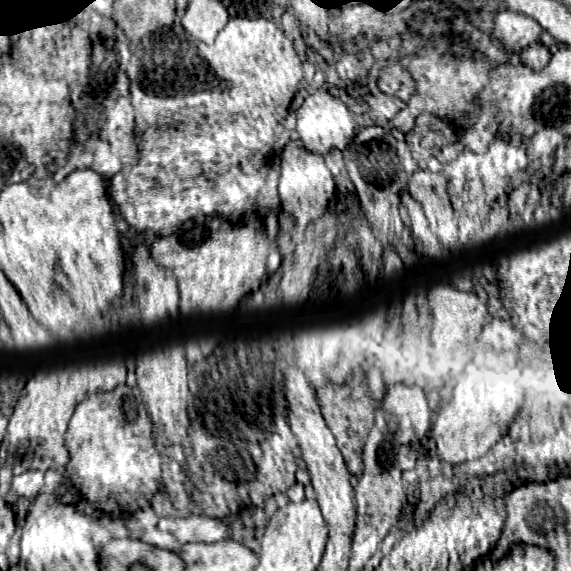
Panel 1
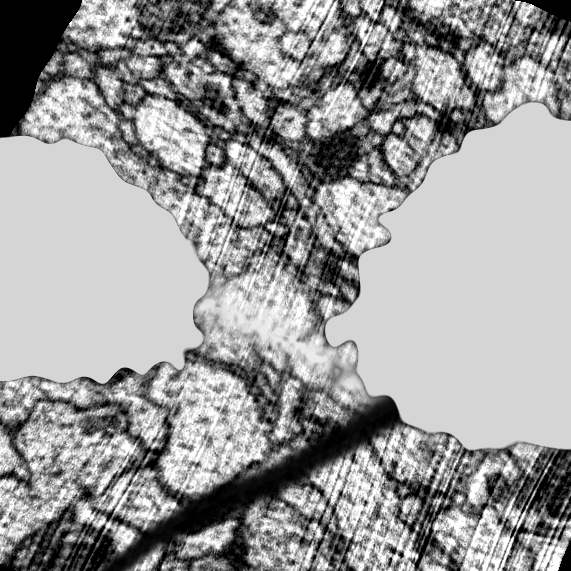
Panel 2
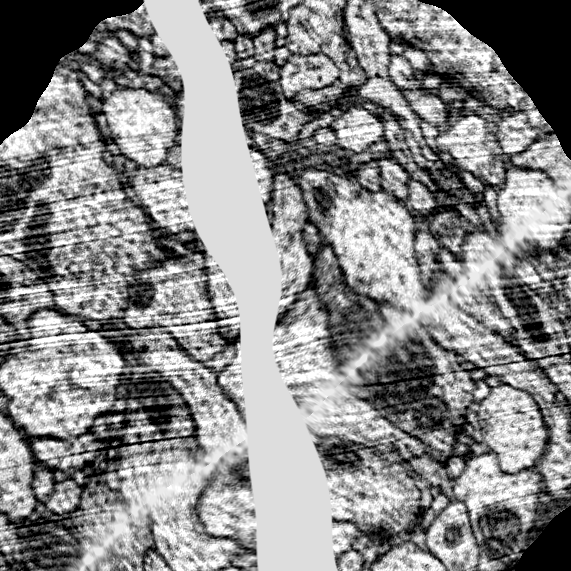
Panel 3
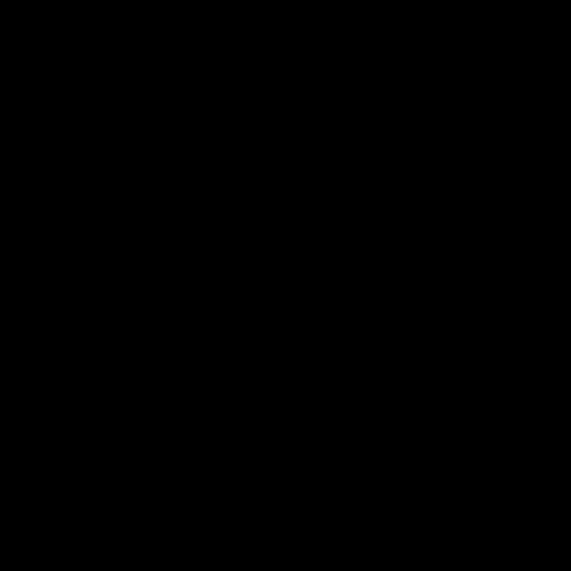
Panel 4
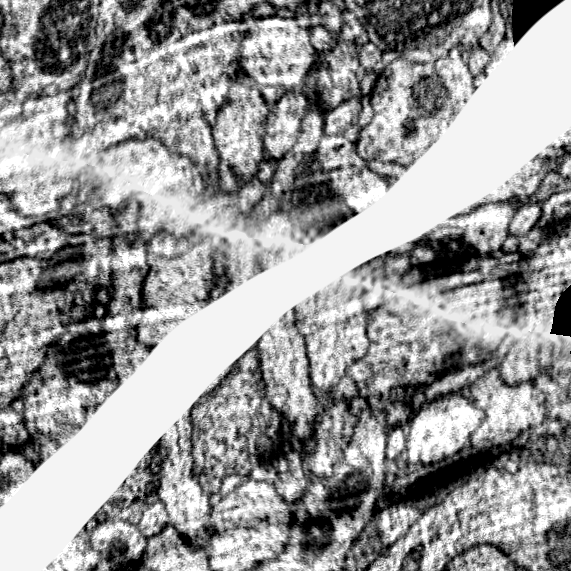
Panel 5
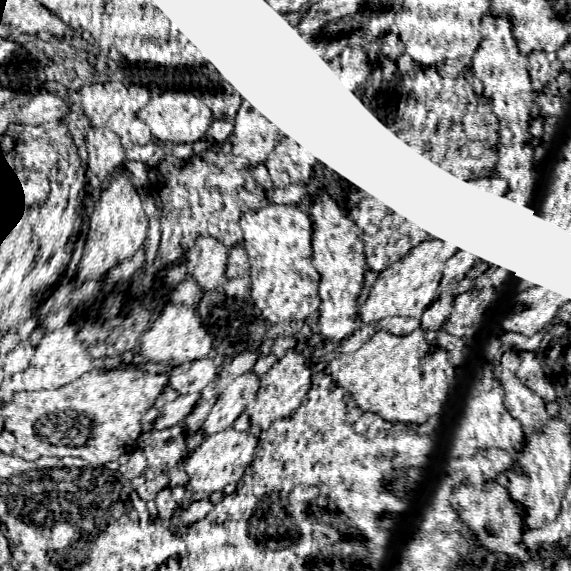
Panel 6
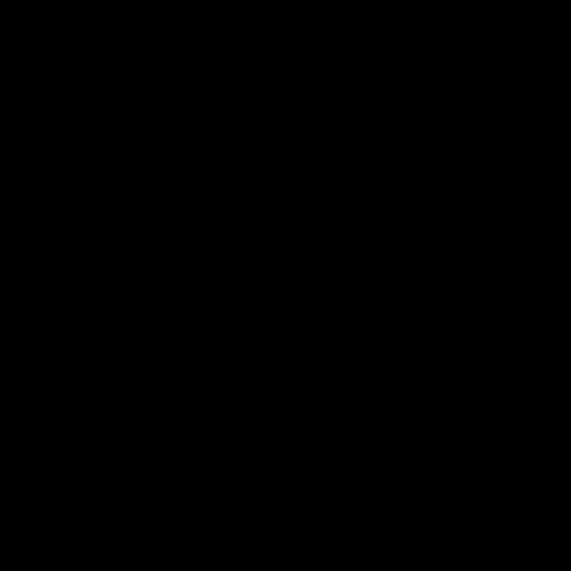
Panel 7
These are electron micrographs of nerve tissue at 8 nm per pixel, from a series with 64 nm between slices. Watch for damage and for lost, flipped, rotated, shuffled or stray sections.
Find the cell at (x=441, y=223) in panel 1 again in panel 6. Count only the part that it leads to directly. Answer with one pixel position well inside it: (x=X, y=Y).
(x=172, y=413)

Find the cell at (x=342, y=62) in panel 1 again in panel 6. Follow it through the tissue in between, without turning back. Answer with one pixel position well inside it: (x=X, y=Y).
(x=197, y=509)

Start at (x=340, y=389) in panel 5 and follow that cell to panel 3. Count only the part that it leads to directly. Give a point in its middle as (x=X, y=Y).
(x=448, y=261)

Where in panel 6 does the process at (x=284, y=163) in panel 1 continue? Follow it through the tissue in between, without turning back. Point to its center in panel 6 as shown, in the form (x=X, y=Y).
(x=284, y=387)

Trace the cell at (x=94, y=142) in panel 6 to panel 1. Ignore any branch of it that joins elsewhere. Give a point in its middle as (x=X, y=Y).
(x=497, y=345)

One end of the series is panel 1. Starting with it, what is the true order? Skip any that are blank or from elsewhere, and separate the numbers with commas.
1, 3, 2, 5, 6

